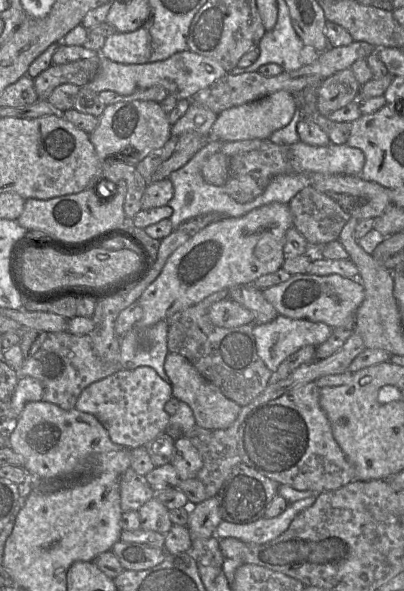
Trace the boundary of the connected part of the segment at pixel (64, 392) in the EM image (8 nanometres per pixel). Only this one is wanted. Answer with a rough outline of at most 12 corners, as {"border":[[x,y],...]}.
{"border":[[49,332],[16,371],[68,410],[86,387],[120,369],[90,335]]}

